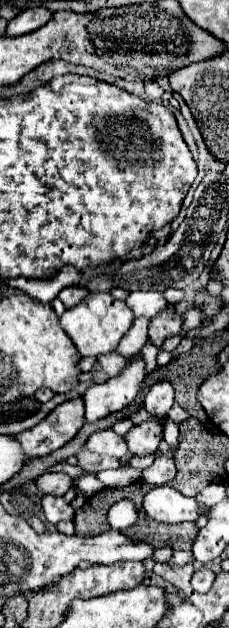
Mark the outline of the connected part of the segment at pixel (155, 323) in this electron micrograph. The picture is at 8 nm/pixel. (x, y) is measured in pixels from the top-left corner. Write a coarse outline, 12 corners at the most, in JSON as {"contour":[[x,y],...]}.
{"contour":[[164,311],[148,325],[152,345],[178,335],[184,317]]}

